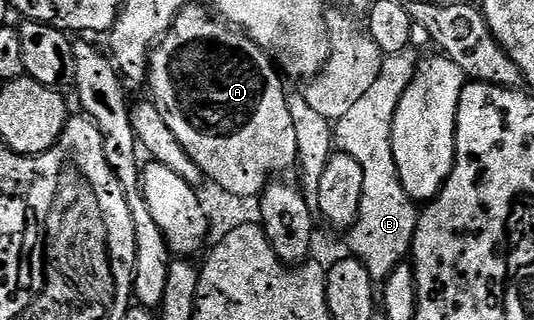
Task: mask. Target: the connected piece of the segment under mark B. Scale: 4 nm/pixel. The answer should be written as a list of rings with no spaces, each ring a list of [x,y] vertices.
[[[410,49],[384,56],[375,85],[371,85],[371,89],[363,93],[363,98],[335,123],[340,150],[363,165],[363,201],[355,225],[347,232],[349,247],[353,250],[350,252],[352,258],[369,270],[375,281],[388,279],[395,268],[402,266],[404,259],[401,258],[412,252],[417,228],[419,207],[407,189],[403,189],[403,181],[399,181],[393,152],[395,113],[399,101],[403,101],[403,93],[407,93],[407,85],[411,85],[417,72],[419,56],[416,54],[416,50]]]

